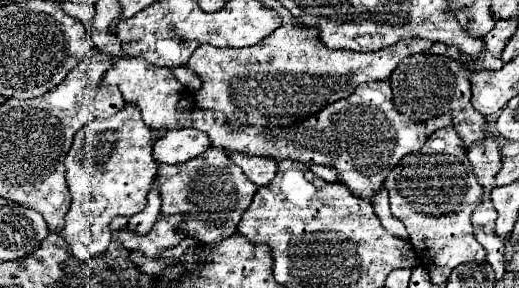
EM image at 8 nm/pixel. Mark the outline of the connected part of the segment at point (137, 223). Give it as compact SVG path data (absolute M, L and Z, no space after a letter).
M151 189L147 207L145 207L141 213L137 213L137 215L133 215L133 217L129 219L129 229L131 229L133 233L137 233L137 235L147 235L147 233L151 231L155 219L157 219L159 207L161 207L161 199L159 199L159 195L157 195L157 189Z

